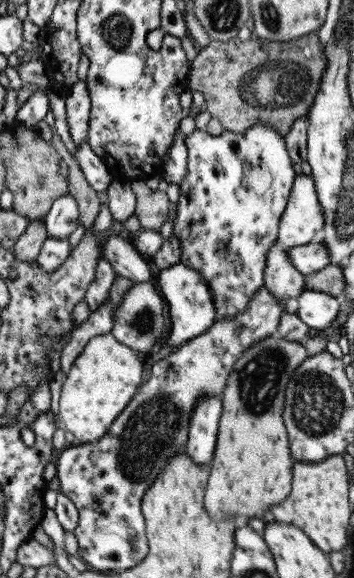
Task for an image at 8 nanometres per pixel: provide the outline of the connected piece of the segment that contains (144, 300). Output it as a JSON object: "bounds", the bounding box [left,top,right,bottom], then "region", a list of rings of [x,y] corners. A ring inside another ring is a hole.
{"bounds":[110,280,165,354],"region":[[[154,280],[134,283],[133,287],[124,295],[123,301],[114,308],[113,327],[110,334],[123,345],[134,349],[139,354],[151,353],[155,343],[165,333],[165,314],[163,299]]]}

